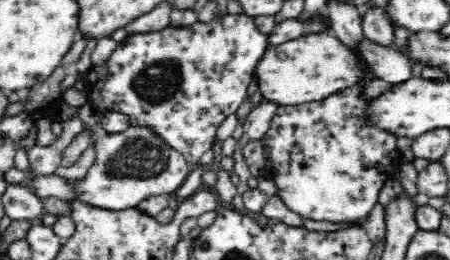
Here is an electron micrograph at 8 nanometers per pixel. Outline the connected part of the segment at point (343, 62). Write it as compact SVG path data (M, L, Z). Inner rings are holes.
M324 31L296 37L276 48L269 49L256 66L258 89L263 97L279 105L301 105L321 101L331 93L339 93L351 85L361 83L367 75L363 61L341 42Z

